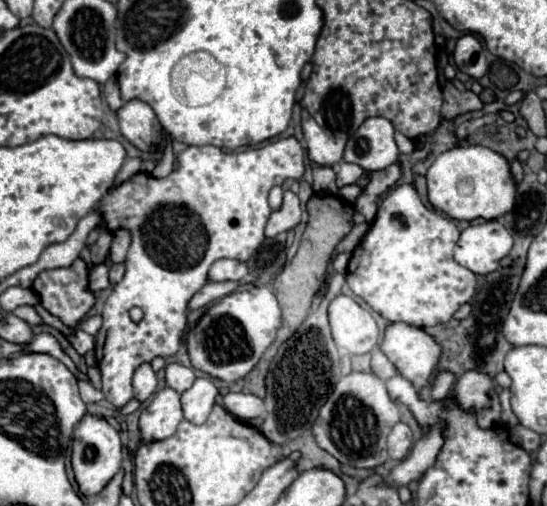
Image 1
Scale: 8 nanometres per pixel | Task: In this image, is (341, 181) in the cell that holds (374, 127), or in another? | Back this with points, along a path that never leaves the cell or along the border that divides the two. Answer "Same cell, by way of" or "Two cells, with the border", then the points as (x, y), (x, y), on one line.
Two cells, with the border (343, 162), (355, 163), (356, 165), (360, 165), (362, 169), (365, 169), (365, 172), (367, 174)

